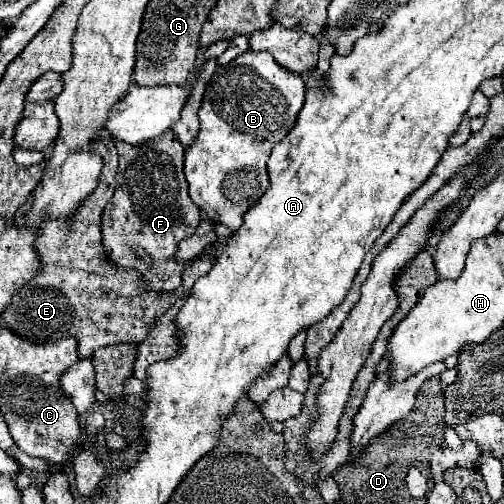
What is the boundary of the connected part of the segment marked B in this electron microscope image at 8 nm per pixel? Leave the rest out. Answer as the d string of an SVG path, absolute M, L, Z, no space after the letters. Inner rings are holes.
M245 52L227 66L217 66L213 80L205 88L199 108L201 130L193 144L185 148L185 176L189 182L191 200L215 222L237 230L243 224L243 214L257 204L269 186L267 158L271 148L281 142L293 128L297 114L305 102L305 80L299 74L285 72L269 52Z

